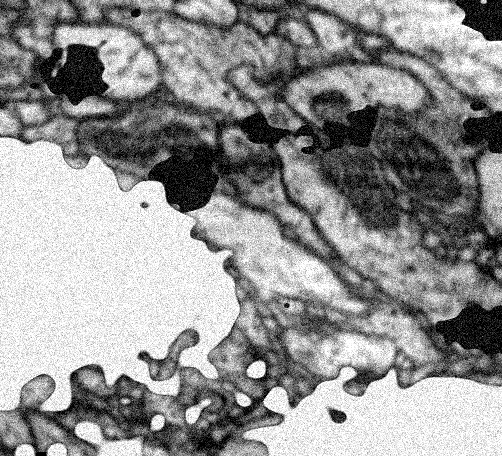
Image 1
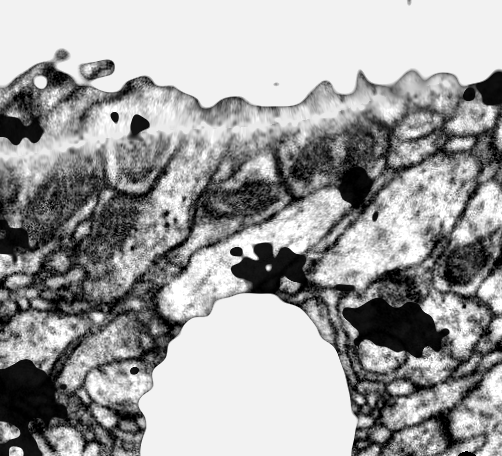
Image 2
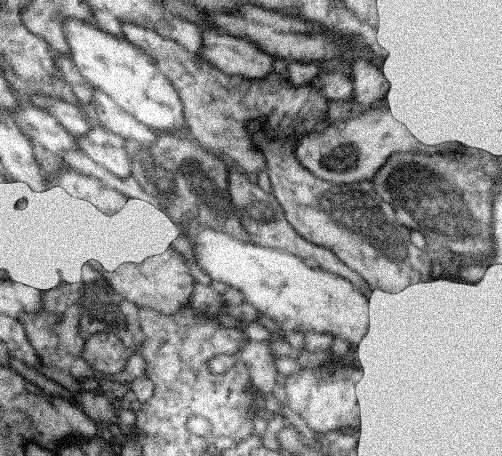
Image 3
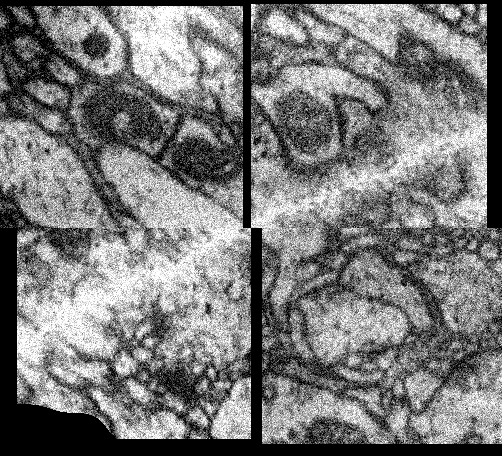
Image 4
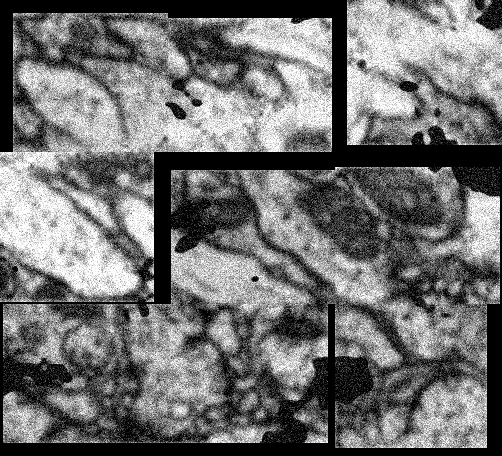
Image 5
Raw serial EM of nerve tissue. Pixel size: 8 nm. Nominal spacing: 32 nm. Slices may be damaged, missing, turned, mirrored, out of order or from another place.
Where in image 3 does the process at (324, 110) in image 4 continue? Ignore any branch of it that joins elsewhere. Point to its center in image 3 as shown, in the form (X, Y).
(353, 150)

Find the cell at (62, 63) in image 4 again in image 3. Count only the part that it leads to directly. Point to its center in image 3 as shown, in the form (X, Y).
(113, 117)

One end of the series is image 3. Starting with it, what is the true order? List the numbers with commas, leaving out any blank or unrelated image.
3, 1, 5, 2, 4

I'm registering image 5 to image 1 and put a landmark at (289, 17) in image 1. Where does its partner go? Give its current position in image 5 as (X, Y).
(255, 70)

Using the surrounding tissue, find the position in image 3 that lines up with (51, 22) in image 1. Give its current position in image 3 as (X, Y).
(58, 9)

